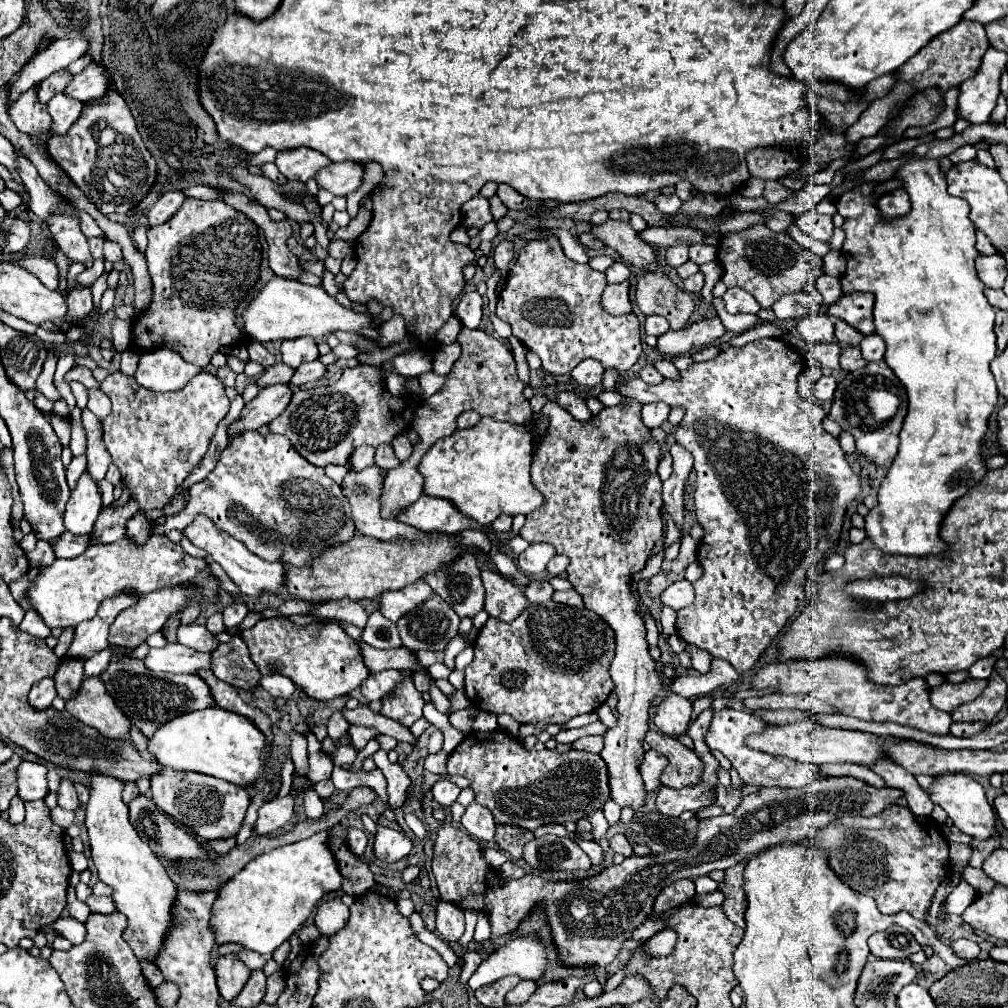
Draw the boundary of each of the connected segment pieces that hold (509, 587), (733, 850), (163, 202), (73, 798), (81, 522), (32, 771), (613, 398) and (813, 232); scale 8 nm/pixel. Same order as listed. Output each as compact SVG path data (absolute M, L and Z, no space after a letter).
M482 570L482 584L486 590L484 610L502 622L512 622L528 606L522 596L522 586L514 586L510 578L502 578L498 572Z
M848 776L812 780L804 788L762 788L760 792L746 796L732 814L698 822L696 840L688 850L628 856L616 866L606 866L596 876L566 882L552 882L532 874L506 880L490 868L484 858L484 850L476 840L460 828L442 826L434 842L432 872L436 876L442 902L452 902L462 910L476 910L490 916L490 942L502 934L518 930L522 920L532 910L540 908L550 926L552 942L558 948L560 964L568 968L602 968L618 956L624 940L628 940L632 930L638 928L652 912L652 904L660 894L660 888L680 878L694 880L698 876L708 876L712 870L726 870L772 844L790 840L800 842L834 818L876 816L902 796L904 792L898 788L874 788Z
M180 190L162 194L160 200L158 200L158 202L150 208L150 212L148 212L148 222L150 222L150 226L160 226L160 224L164 224L166 220L170 220L184 200L186 200L186 196L184 196Z
M62 778L60 782L60 790L58 790L58 806L64 810L78 810L78 796L74 790L74 784L68 778Z
M84 470L66 504L66 514L64 514L66 530L70 530L76 536L92 532L96 516L102 508L100 494L102 492L98 488L98 482L88 474L88 470Z
M22 760L16 768L16 784L18 784L18 798L20 800L42 800L48 792L46 786L46 766L38 762Z
M608 390L608 392L602 392L602 394L598 396L598 400L600 400L604 406L620 406L620 404L624 404L622 396L620 396L616 390Z
M812 208L812 210L808 210L808 212L800 214L800 216L796 216L796 226L804 234L808 234L808 236L812 236L816 240L822 240L822 242L828 240L832 236L832 230L834 230L832 218L824 216L824 214L818 214L816 208Z

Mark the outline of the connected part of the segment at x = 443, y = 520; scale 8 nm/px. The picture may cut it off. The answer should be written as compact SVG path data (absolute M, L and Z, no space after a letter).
M420 496L414 504L406 506L406 510L400 510L394 520L420 528L424 532L444 530L448 534L456 534L476 528L474 520L468 520L468 516L460 516L460 512L456 512L452 504L448 504L448 500L436 500L432 496Z

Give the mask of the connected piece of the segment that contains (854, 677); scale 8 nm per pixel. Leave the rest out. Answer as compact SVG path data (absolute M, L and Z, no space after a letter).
M824 658L824 660L818 660L818 662L810 662L810 660L778 662L776 660L776 662L764 666L752 678L752 686L756 690L772 686L772 688L776 688L782 694L808 694L808 696L816 696L818 700L834 704L840 710L840 714L856 716L856 718L870 720L870 722L898 722L898 724L912 726L912 728L918 728L918 730L926 730L926 732L932 732L932 734L948 734L952 718L950 718L950 714L932 708L932 704L928 700L930 688L924 682L924 678L912 678L912 680L900 684L900 686L878 686L878 684L872 684L866 676L868 676L866 668L862 664L856 664L854 660L848 660L848 658Z

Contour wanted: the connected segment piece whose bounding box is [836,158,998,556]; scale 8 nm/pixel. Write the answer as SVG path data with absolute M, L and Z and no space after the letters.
M912 158L896 172L896 178L910 196L910 212L902 218L888 222L880 216L874 198L876 182L850 190L836 200L846 234L842 246L846 272L840 284L844 294L872 292L876 296L874 324L876 334L886 342L884 362L894 370L908 392L908 414L900 432L900 450L878 490L878 506L866 514L866 532L868 538L888 554L928 556L948 548L938 534L944 514L986 474L984 458L980 456L980 440L988 430L988 416L998 400L996 382L990 372L990 362L996 356L994 310L974 270L978 250L976 230L968 218L970 206L966 200L948 194L946 176L938 160Z

